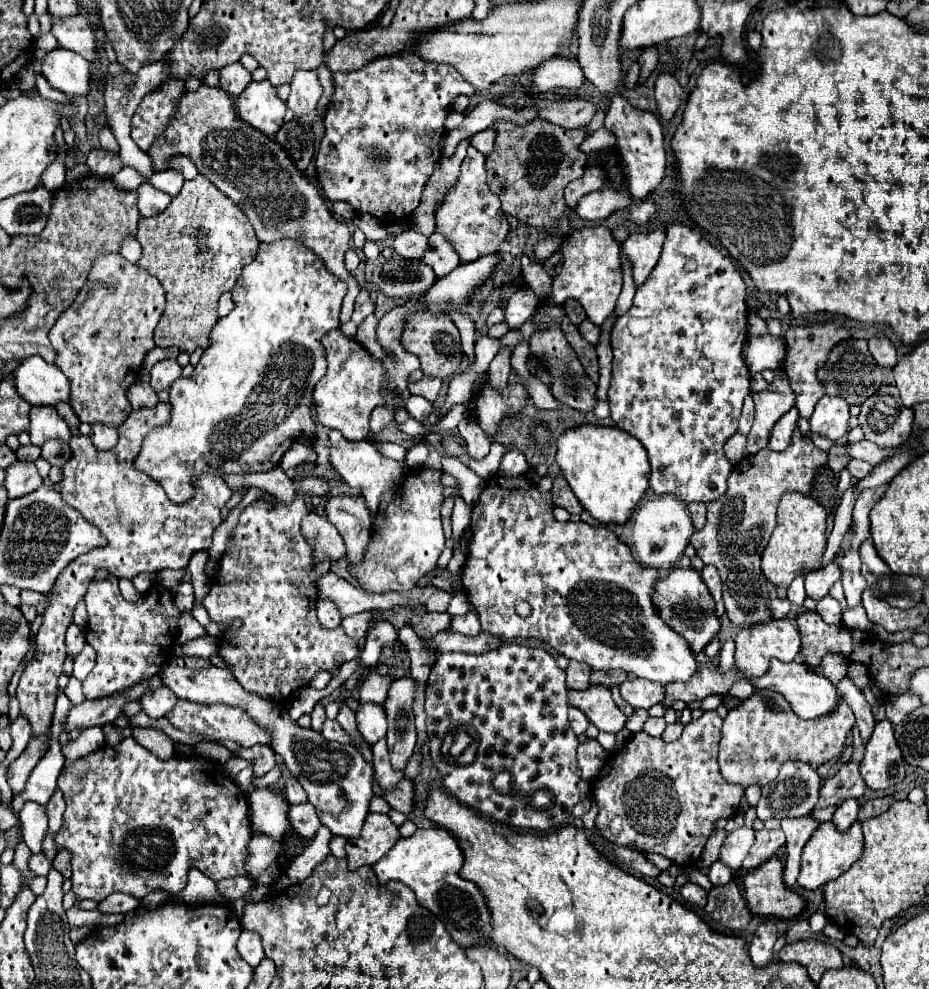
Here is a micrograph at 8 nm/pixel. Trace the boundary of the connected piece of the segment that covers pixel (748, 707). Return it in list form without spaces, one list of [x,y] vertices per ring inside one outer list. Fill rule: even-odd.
[[[756,691],[740,707],[730,709],[720,739],[720,771],[726,781],[742,787],[766,785],[778,775],[778,767],[784,761],[804,761],[810,767],[818,767],[844,749],[844,739],[854,725],[854,713],[846,703],[834,715],[822,715],[816,719],[800,719],[788,705],[788,701],[774,691]]]

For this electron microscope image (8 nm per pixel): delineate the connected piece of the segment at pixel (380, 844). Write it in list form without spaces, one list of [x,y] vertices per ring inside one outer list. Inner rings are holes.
[[[368,813],[360,837],[346,841],[348,869],[356,871],[362,865],[380,861],[400,839],[398,827],[384,813]]]

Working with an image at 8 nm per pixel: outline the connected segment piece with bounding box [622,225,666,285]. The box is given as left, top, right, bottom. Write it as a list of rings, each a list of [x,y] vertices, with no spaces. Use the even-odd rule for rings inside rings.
[[[658,225],[656,229],[646,231],[646,233],[632,233],[622,243],[622,251],[632,261],[632,273],[634,273],[634,281],[638,285],[642,285],[646,281],[646,277],[658,263],[664,237],[666,237],[666,229],[662,225]]]

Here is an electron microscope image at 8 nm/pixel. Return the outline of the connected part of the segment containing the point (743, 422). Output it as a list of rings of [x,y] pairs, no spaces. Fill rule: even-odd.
[[[748,395],[748,397],[744,399],[744,407],[742,407],[742,415],[740,415],[740,433],[742,433],[742,435],[750,433],[752,417],[754,417],[754,403],[752,403],[752,397]]]

